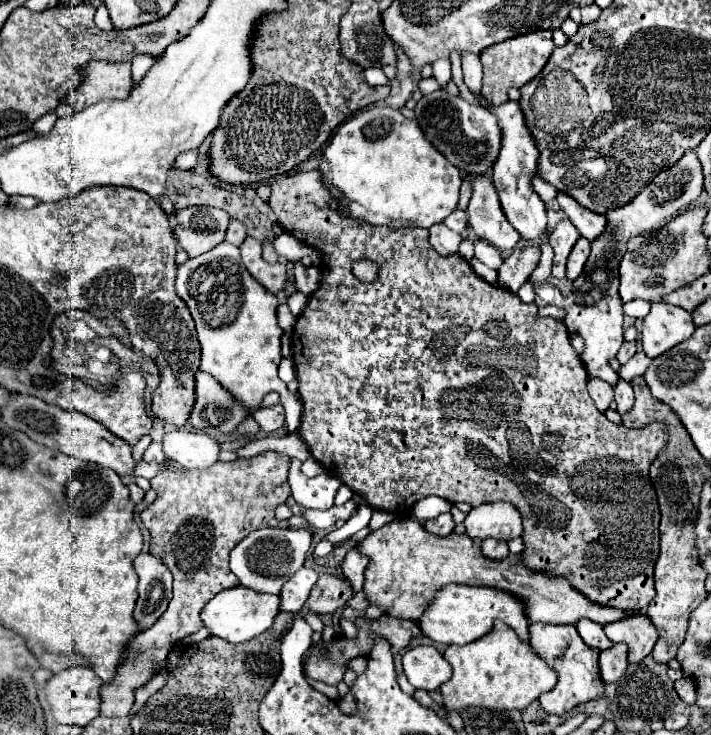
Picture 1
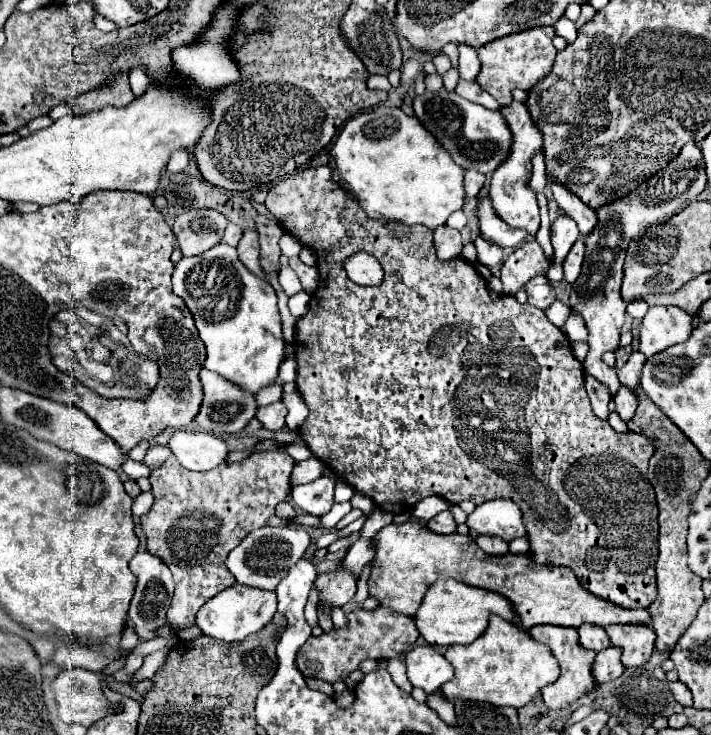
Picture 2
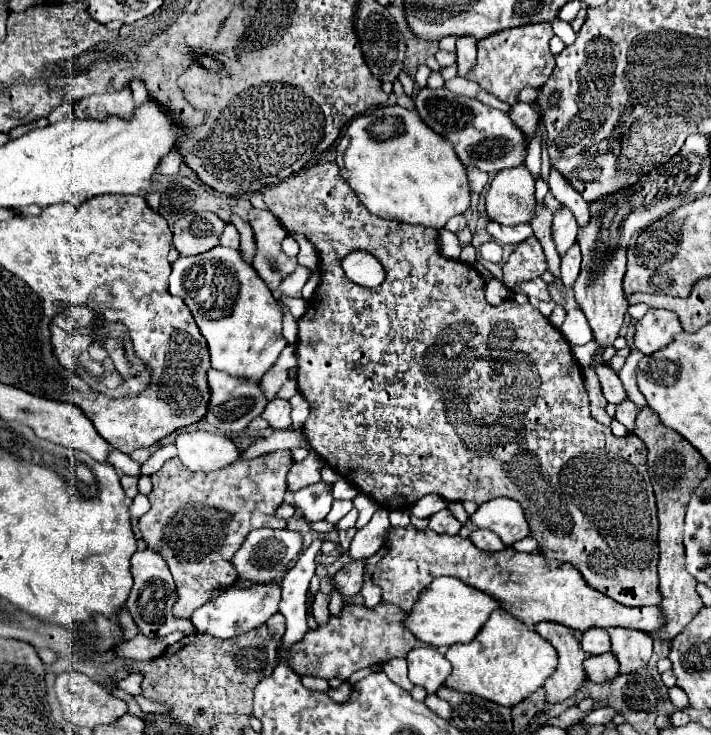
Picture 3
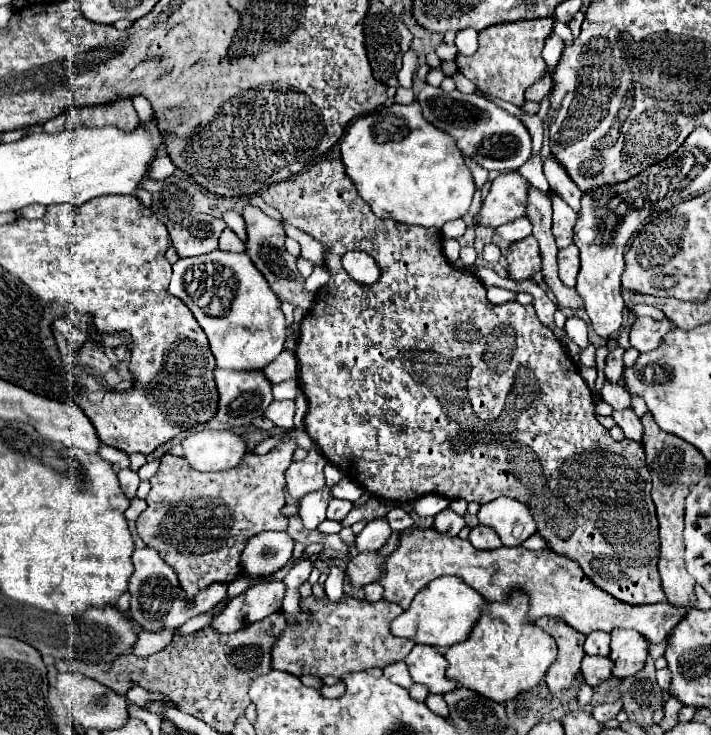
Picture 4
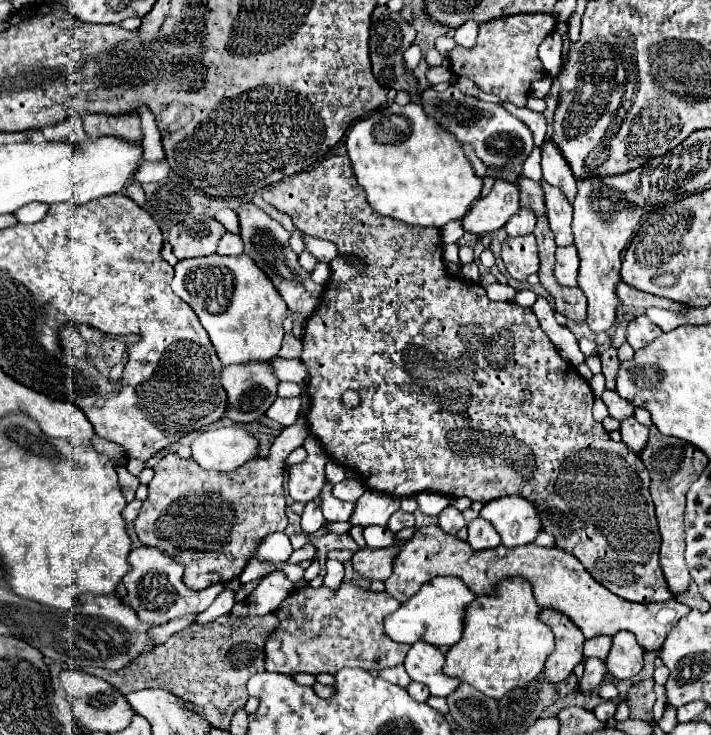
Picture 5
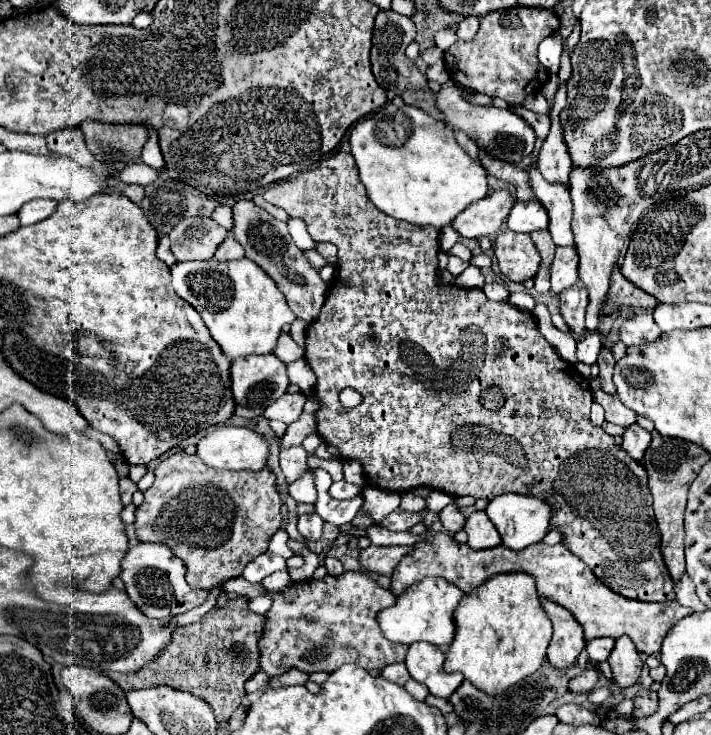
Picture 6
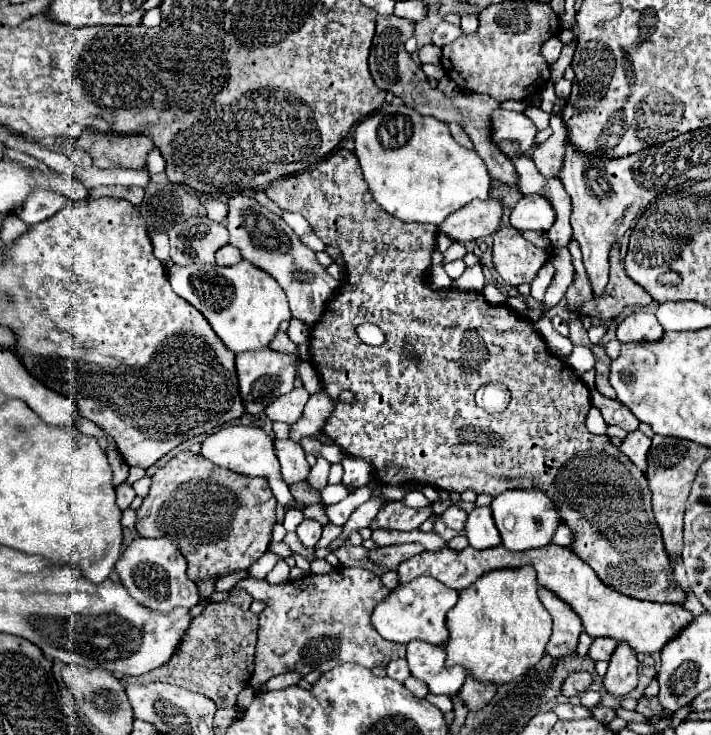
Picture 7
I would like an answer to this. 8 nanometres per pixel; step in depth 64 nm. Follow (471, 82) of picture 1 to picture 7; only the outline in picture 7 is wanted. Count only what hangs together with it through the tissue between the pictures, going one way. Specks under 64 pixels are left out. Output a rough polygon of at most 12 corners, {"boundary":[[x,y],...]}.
{"boundary":[[464,14],[462,34],[474,34],[478,28],[478,14]]}

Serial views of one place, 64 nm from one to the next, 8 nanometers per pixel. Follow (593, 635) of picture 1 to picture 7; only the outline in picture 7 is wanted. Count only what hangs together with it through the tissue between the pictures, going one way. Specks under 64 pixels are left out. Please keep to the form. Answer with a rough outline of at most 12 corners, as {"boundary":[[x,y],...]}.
{"boundary":[[594,638],[588,650],[592,660],[610,660],[616,640]]}

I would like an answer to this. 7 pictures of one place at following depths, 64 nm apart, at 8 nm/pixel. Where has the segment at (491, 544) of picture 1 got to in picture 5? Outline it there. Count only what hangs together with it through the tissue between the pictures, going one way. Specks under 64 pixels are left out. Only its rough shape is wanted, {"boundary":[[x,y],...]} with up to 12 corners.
{"boundary":[[484,518],[468,524],[468,542],[476,550],[500,546],[500,536]]}

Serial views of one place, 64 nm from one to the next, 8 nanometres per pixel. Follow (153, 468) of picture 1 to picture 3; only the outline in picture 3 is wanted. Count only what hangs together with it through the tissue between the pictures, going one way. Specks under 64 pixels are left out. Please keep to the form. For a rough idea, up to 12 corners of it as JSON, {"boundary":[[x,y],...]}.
{"boundary":[[112,450],[110,464],[128,476],[142,476],[140,464]]}

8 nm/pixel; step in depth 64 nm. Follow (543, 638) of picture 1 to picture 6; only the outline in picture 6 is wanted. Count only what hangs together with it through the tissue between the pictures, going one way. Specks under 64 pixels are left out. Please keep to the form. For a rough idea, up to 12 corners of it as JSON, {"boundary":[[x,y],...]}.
{"boundary":[[542,600],[554,626],[546,660],[558,670],[574,666],[584,636],[574,616]]}

